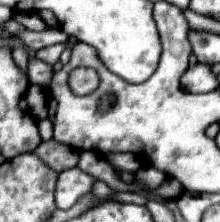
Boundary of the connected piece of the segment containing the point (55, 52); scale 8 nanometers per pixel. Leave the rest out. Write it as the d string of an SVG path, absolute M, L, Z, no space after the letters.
M65 44L47 46L47 48L41 48L41 50L37 52L37 58L39 58L39 60L43 60L45 64L53 66L53 64L59 60L59 56L61 56L61 52L63 52L63 50L65 50Z

